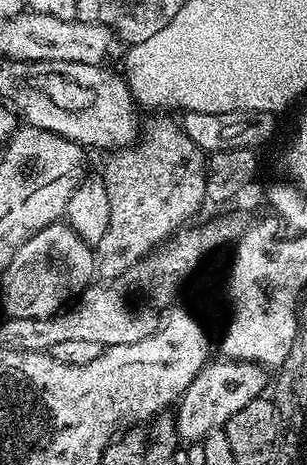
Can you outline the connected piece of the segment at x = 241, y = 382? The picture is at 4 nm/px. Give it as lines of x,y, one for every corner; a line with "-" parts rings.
233,359
219,360
219,365
214,363
207,364
206,368
199,373
190,386
186,388
180,400
177,402
177,434
179,438
186,439
189,433
205,434
211,428
210,401
215,401
214,409
221,415
229,415
241,405
246,405
255,395
261,394
262,389
267,388
268,377
266,377
261,368
255,365
253,361
236,361

